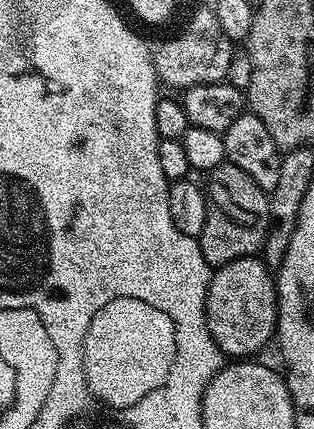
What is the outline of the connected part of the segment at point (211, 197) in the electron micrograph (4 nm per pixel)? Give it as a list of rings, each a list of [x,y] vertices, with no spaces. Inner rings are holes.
[[[225,160],[218,168],[207,171],[208,182],[203,183],[208,197],[206,228],[202,228],[198,239],[202,256],[206,256],[209,267],[225,266],[239,258],[259,255],[268,235],[269,195],[242,168]]]

